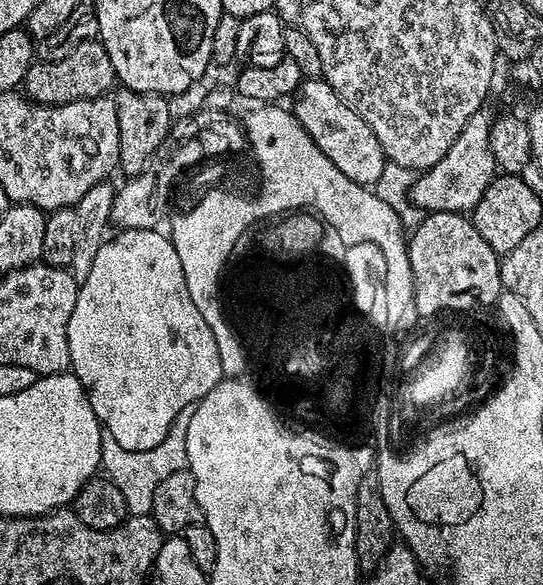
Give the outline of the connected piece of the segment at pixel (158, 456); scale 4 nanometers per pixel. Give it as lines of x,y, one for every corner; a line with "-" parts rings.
189,412
179,414
177,420
171,422
171,430
163,442
151,446
151,450
123,450
111,433
101,433
101,468
104,475
115,486
119,486
119,494
123,494
123,502
127,502
129,516
147,516
152,510
155,490
165,478
186,467
187,458
187,422

